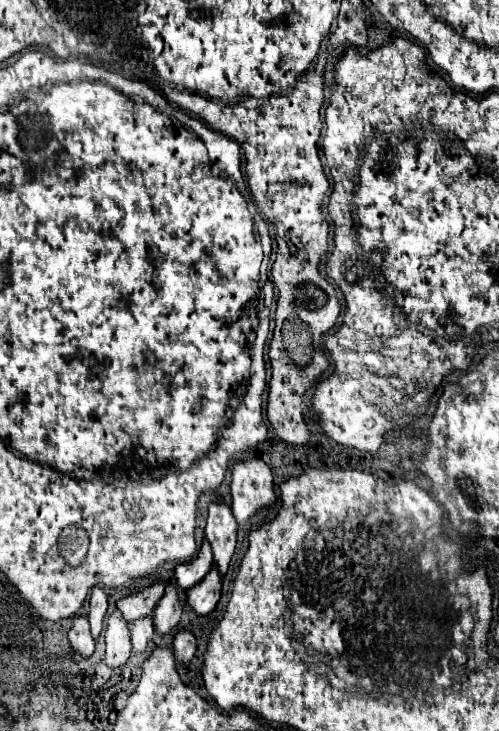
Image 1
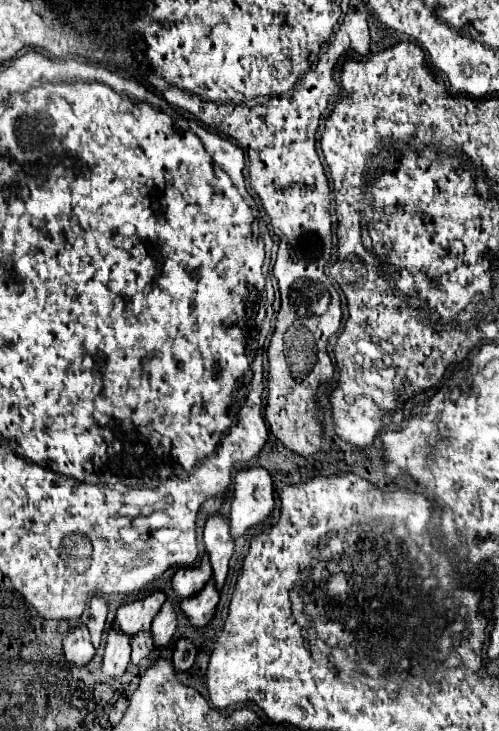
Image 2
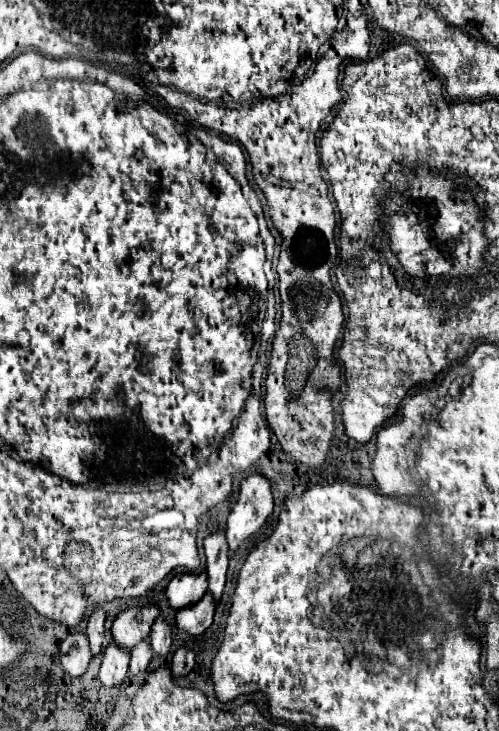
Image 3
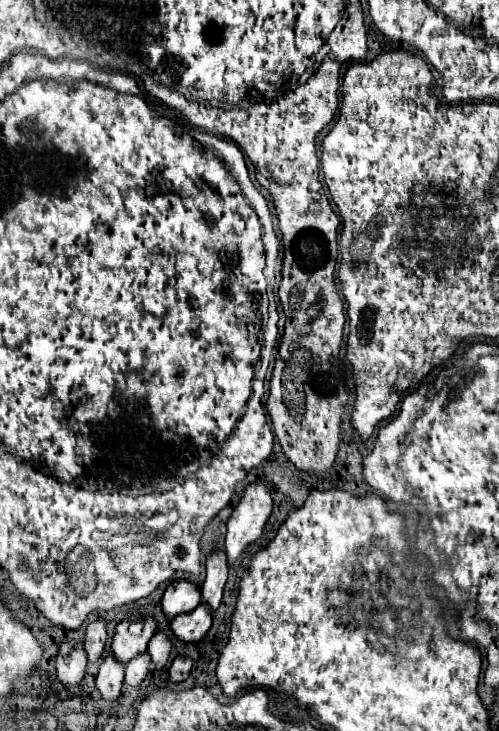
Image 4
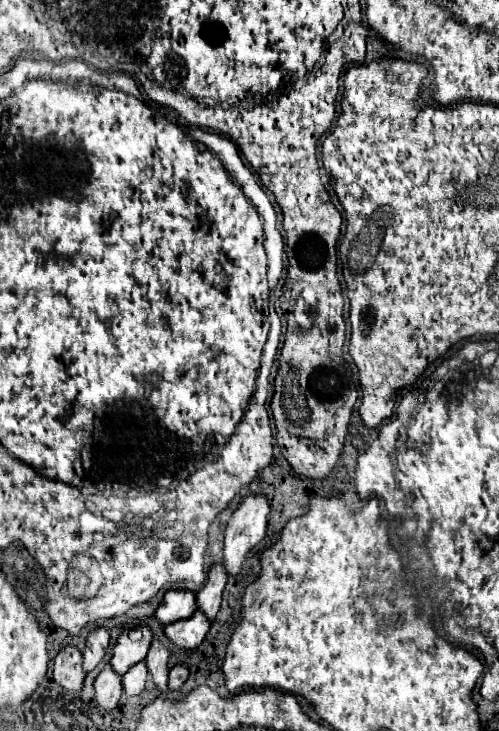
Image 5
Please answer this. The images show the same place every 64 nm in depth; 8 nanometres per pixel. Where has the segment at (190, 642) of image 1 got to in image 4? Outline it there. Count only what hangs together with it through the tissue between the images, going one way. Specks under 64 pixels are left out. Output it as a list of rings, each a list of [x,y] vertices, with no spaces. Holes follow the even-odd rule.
[[[182,656],[176,658],[176,660],[172,662],[170,670],[168,670],[168,674],[170,674],[170,682],[178,684],[178,682],[186,680],[188,674],[190,674],[190,668],[192,668],[192,662],[190,662],[188,658],[182,658]]]

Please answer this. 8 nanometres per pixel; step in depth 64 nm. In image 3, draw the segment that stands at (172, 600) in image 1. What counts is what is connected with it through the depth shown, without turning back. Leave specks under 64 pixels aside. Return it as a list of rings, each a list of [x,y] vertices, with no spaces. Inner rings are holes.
[[[158,616],[152,626],[152,634],[148,636],[148,642],[156,656],[160,656],[160,658],[168,656],[170,646],[172,646],[172,624],[166,622],[162,616]]]

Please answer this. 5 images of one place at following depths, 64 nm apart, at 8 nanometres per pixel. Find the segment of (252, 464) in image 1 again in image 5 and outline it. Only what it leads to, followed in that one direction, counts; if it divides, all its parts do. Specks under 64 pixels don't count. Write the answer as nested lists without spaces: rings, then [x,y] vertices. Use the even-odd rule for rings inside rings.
[[[262,494],[246,496],[232,514],[224,538],[224,568],[228,576],[238,576],[248,552],[266,536],[266,516],[270,506]]]

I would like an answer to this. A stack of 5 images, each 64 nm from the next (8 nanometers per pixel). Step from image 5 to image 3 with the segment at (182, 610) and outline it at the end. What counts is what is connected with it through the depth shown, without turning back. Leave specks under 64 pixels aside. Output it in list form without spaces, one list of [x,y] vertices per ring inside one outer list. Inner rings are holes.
[[[206,572],[202,574],[178,574],[166,588],[166,598],[172,610],[182,610],[196,604],[206,594]]]

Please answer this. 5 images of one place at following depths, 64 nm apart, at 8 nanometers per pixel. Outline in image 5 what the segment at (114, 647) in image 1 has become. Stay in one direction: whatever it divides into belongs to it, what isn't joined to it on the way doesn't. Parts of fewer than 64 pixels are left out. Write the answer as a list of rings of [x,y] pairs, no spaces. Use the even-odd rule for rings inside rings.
[[[106,666],[94,680],[96,690],[96,704],[104,710],[114,710],[122,696],[122,678]]]

